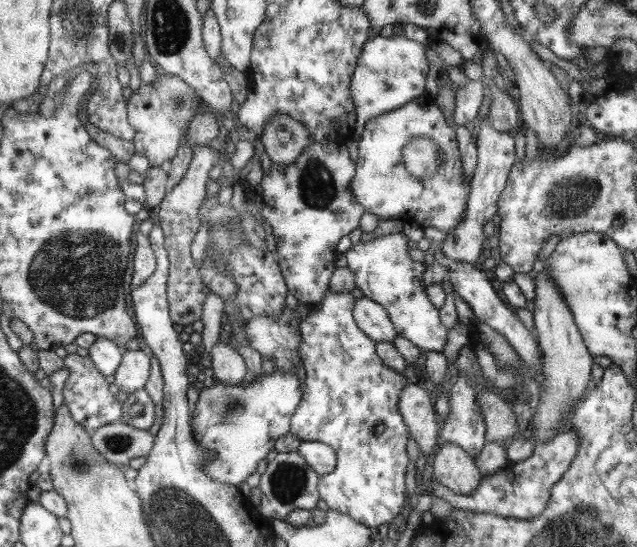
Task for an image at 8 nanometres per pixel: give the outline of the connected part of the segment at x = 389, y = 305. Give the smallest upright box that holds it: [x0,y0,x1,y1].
[345,232,448,352]

